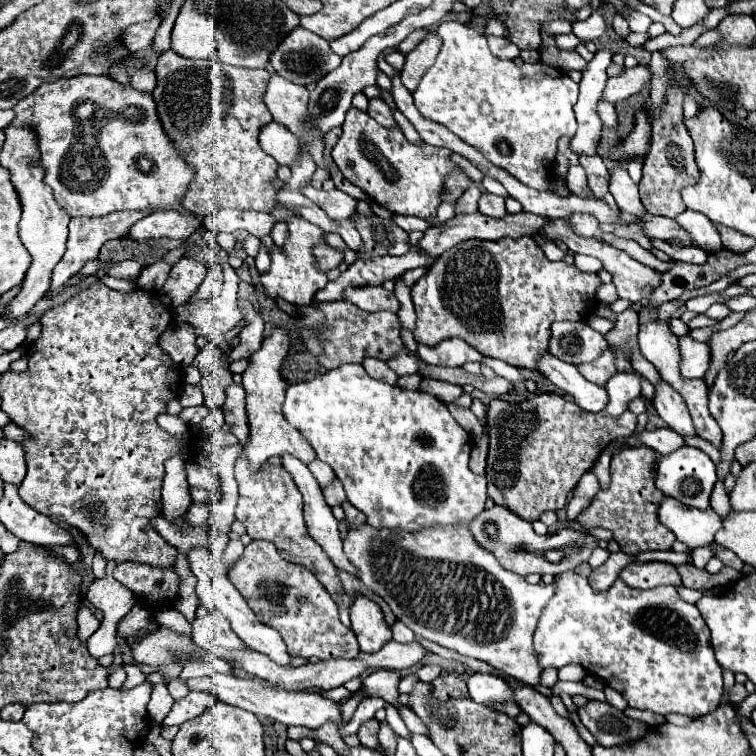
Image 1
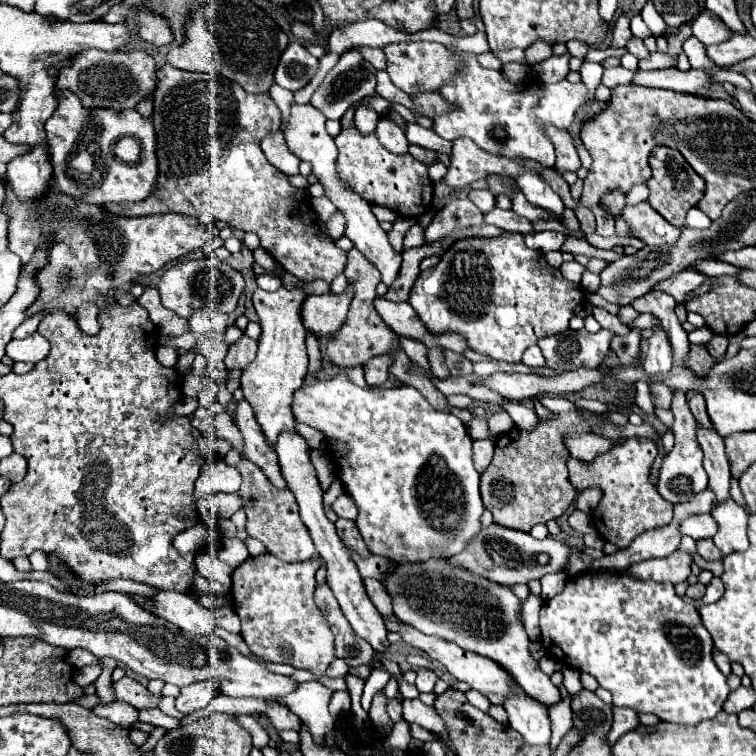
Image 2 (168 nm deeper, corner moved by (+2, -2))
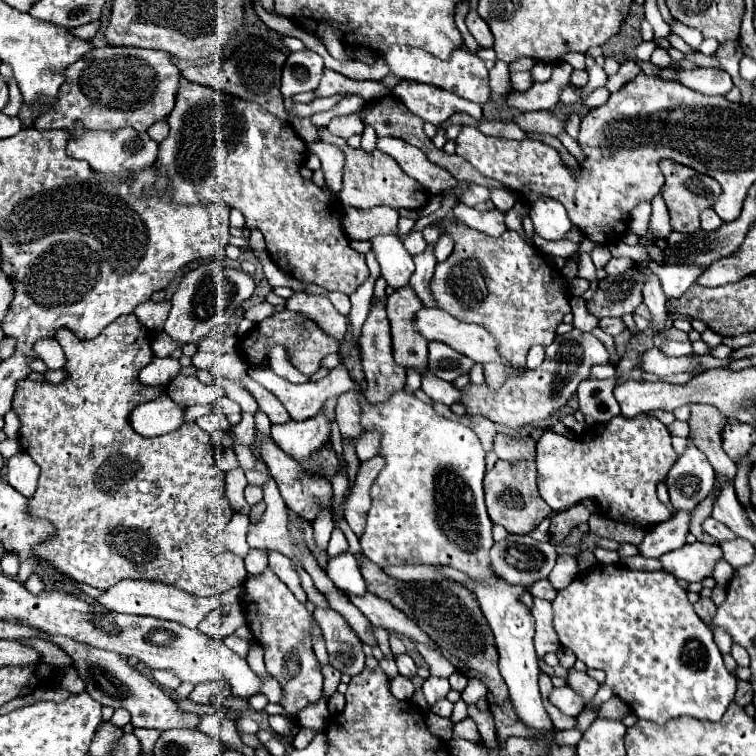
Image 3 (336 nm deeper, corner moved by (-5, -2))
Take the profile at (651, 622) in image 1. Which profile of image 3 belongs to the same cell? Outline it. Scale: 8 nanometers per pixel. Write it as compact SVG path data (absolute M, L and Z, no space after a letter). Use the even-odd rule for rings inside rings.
M596 565L592 567L592 571L586 571L586 573L580 573L566 589L560 589L556 599L552 601L552 607L554 607L554 629L558 633L558 639L560 639L560 645L570 649L576 659L584 661L586 667L590 669L604 669L606 673L606 685L640 717L640 719L648 719L648 721L654 721L654 723L666 723L674 717L682 717L682 715L688 715L688 717L696 717L696 719L708 719L708 721L718 721L724 711L728 709L728 705L734 701L734 695L736 695L736 677L724 667L722 663L722 655L712 639L712 629L708 625L704 625L704 621L696 615L692 603L688 601L686 597L686 591L678 585L678 579L672 575L672 573L666 573L666 571L652 571L652 573L646 573L646 571L630 571L622 565Z

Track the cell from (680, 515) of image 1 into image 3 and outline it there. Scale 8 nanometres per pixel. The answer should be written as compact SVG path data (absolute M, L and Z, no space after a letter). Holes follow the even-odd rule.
M708 517L708 519L702 523L702 527L704 527L704 531L706 531L708 535L712 535L718 543L720 543L720 541L726 541L726 539L734 539L734 533L732 533L726 525L722 525L720 521L716 521L714 517Z

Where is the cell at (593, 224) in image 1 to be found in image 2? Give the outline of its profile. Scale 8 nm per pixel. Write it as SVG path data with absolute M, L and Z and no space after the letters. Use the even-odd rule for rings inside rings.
M707 259L701 263L695 263L691 269L697 269L701 273L705 273L707 277L721 277L721 275L739 275L741 269L727 265L725 261L717 261L717 259Z

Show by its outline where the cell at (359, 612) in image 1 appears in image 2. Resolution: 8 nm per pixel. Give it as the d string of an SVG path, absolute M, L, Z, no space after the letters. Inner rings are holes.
M281 431L281 435L277 437L275 453L279 457L279 465L281 465L283 477L289 483L289 489L293 491L293 495L297 499L297 505L301 509L301 519L307 525L307 529L311 533L311 539L313 539L319 555L325 561L325 567L327 567L327 585L331 587L333 595L337 597L337 601L341 605L341 611L345 613L345 617L351 623L353 631L357 635L361 635L365 641L369 641L369 645L375 651L383 653L383 651L389 649L387 629L385 629L383 617L373 607L371 599L367 597L363 579L361 579L361 575L357 571L357 565L353 563L353 559L349 559L349 553L345 551L345 547L343 547L343 543L341 543L341 539L339 539L339 535L335 531L335 525L323 513L323 491L319 487L319 481L317 481L317 475L315 475L315 467L313 467L313 463L309 459L309 451L311 449L309 449L307 441L299 433L295 433L295 431Z

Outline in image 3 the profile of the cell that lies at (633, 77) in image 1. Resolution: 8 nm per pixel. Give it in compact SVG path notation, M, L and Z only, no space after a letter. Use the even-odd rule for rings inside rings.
M714 67L676 71L676 81L694 91L704 93L704 95L726 95L732 89L730 75L726 71L714 69Z

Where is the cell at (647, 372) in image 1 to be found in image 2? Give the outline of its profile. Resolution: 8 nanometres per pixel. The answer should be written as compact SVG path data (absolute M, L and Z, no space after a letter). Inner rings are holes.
M593 307L592 315L600 323L602 328L613 331L615 335L626 335L630 331L630 328L624 325L618 316L610 314L605 309Z

